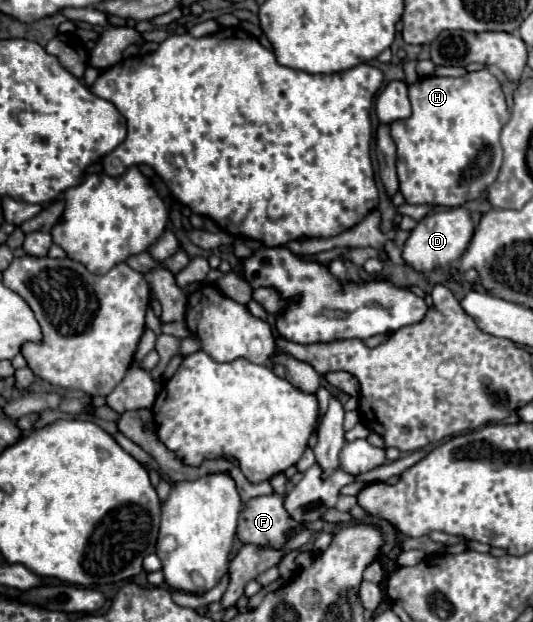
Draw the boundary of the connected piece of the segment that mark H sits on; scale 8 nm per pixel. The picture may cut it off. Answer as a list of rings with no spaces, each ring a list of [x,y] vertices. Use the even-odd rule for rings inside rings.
[[[474,71],[466,77],[424,77],[418,79],[412,87],[412,115],[390,125],[392,139],[398,149],[398,179],[400,193],[410,205],[442,205],[442,207],[460,207],[468,201],[480,199],[482,191],[494,183],[500,165],[502,165],[502,147],[500,131],[510,119],[506,107],[506,97],[500,89],[498,79],[488,71]]]

